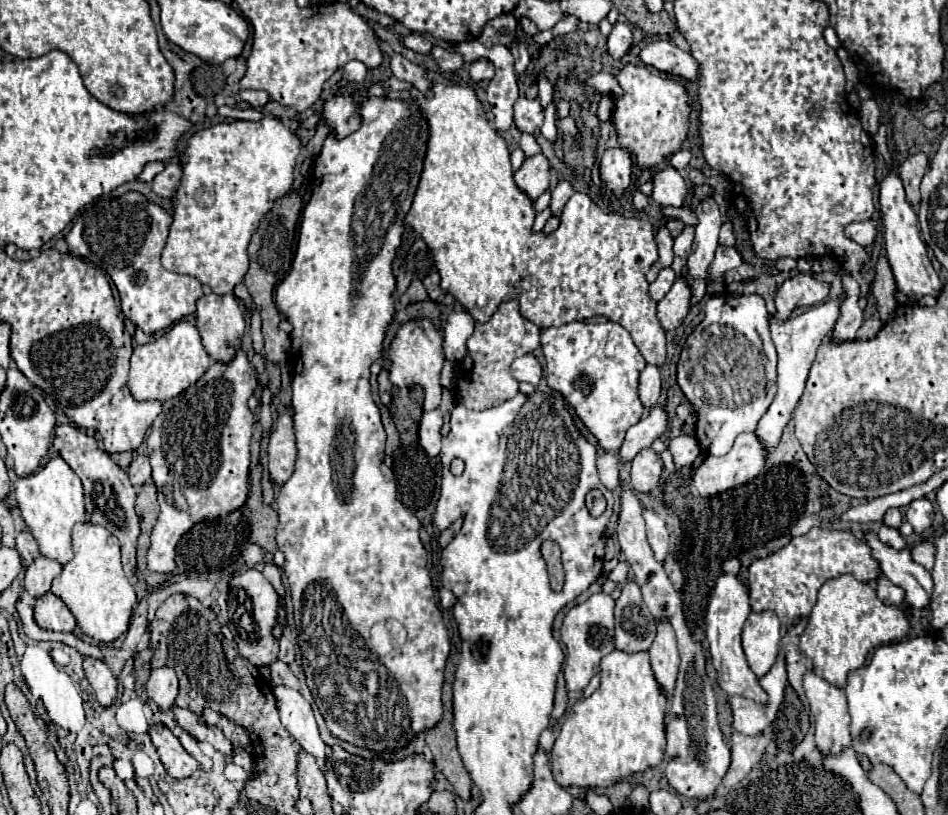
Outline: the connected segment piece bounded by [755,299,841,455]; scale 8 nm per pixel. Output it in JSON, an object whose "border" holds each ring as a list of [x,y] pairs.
{"border":[[[833,299],[833,301],[827,301],[827,303],[815,305],[815,307],[807,309],[805,313],[801,313],[797,317],[791,317],[787,321],[777,321],[775,317],[771,317],[771,337],[773,337],[773,343],[775,343],[777,355],[779,355],[777,395],[775,395],[771,407],[767,409],[767,413],[759,419],[757,429],[755,429],[755,435],[761,439],[767,455],[771,455],[781,441],[783,429],[787,427],[787,423],[791,419],[791,413],[793,413],[797,401],[803,395],[805,381],[807,381],[807,375],[809,375],[809,367],[815,359],[817,347],[821,345],[823,337],[827,337],[827,333],[831,333],[833,325],[839,317],[839,305],[841,305],[841,299]]]}

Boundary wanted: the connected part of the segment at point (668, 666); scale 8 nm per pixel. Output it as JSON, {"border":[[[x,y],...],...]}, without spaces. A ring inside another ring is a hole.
{"border":[[[657,621],[657,637],[649,649],[649,655],[651,655],[651,669],[655,673],[657,683],[661,685],[661,691],[665,693],[667,699],[671,699],[679,669],[679,651],[675,633],[669,623]]]}

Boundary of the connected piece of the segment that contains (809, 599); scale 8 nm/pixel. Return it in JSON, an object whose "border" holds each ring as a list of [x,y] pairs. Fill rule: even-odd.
{"border":[[[813,527],[801,537],[793,537],[783,549],[771,553],[765,559],[757,559],[749,567],[749,595],[753,611],[775,611],[781,627],[787,629],[799,619],[809,617],[819,587],[833,577],[851,573],[859,581],[875,581],[881,573],[879,563],[871,557],[871,549],[865,541],[859,541],[851,531],[819,529]]]}

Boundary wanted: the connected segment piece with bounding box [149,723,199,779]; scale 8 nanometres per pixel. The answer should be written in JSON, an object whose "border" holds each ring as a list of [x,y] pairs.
{"border":[[[157,723],[149,729],[149,735],[153,739],[153,745],[157,747],[161,761],[165,765],[165,771],[175,777],[175,779],[183,779],[193,775],[199,769],[199,763],[183,749],[183,745],[179,743],[179,739],[163,725]]]}

